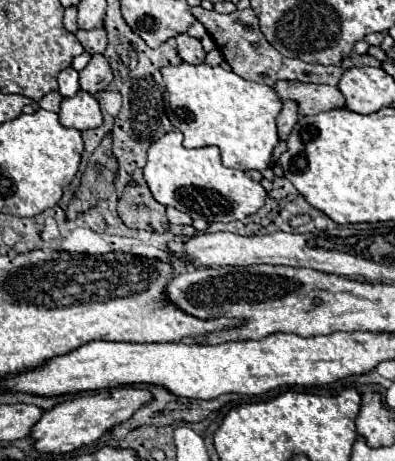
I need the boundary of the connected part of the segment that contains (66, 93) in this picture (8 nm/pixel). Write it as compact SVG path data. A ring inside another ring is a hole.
M72 67L62 69L62 71L58 73L58 93L60 93L62 97L74 97L78 91L80 91L78 71L74 71Z

